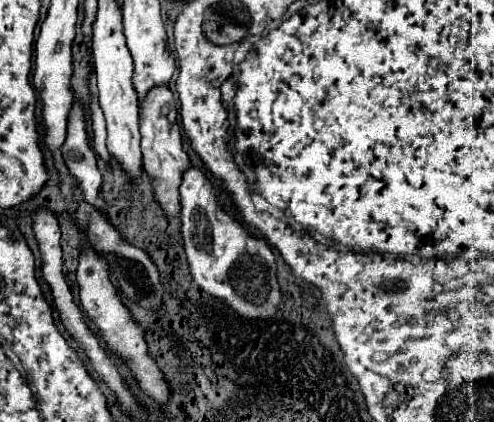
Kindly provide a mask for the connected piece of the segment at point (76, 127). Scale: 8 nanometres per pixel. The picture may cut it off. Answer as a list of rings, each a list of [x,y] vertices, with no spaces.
[[[76,101],[68,119],[68,137],[62,147],[64,159],[72,175],[78,179],[84,199],[92,205],[96,205],[100,211],[104,211],[104,199],[100,197],[100,185],[102,185],[102,175],[96,165],[96,155],[90,149],[88,143],[88,133],[84,125],[84,115],[82,107]]]

